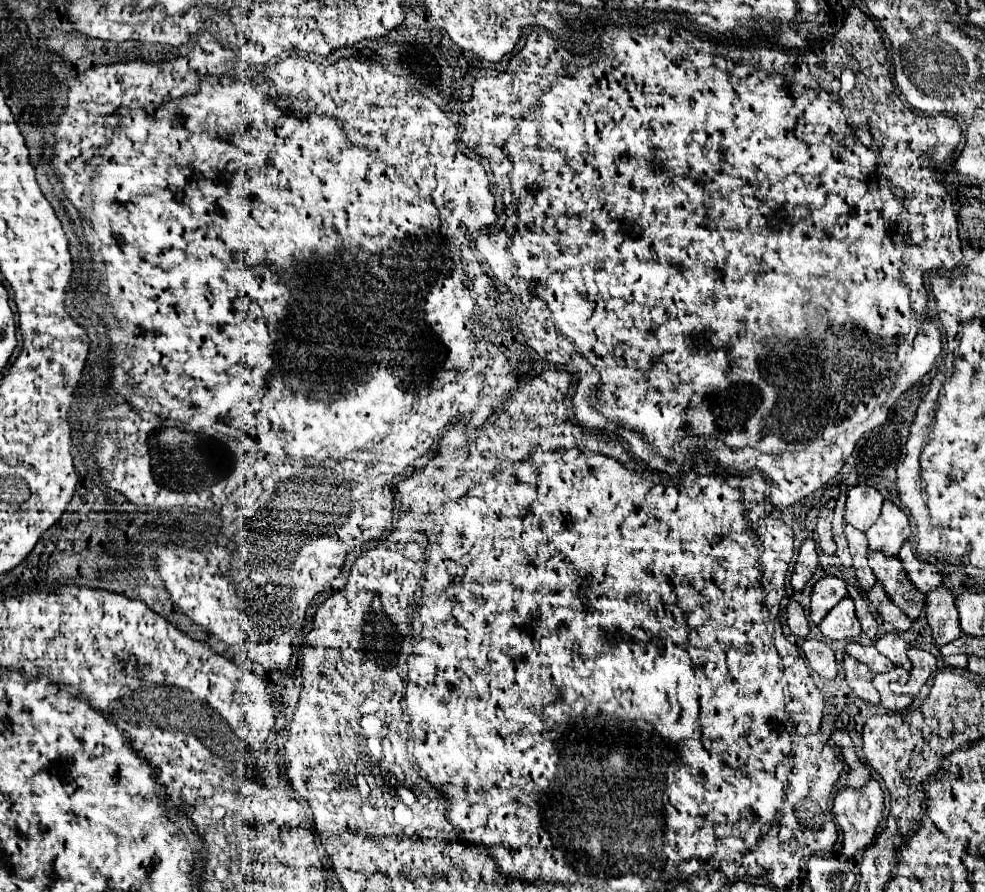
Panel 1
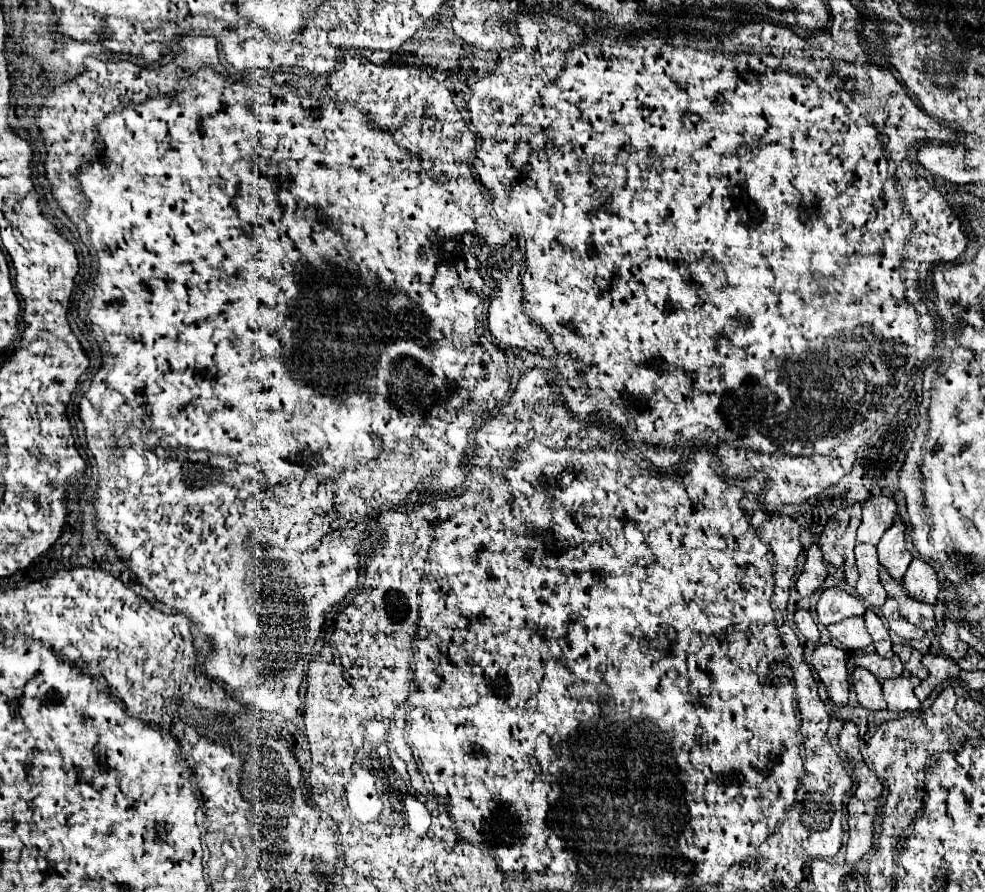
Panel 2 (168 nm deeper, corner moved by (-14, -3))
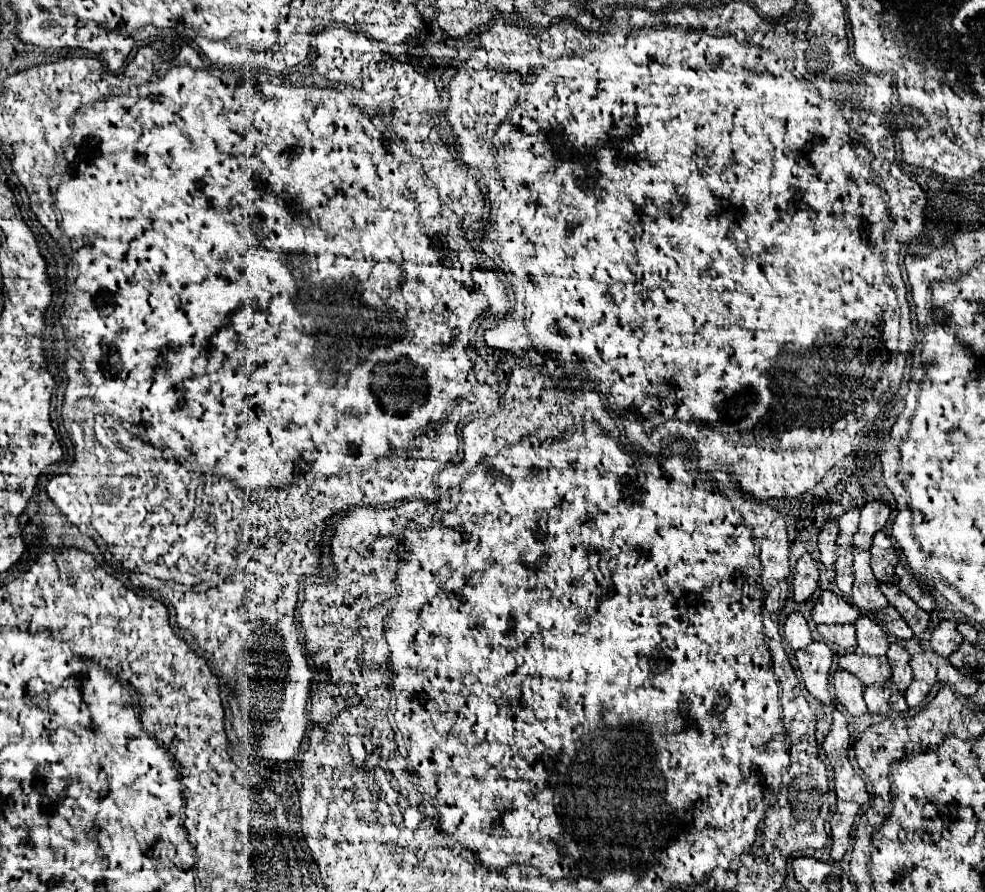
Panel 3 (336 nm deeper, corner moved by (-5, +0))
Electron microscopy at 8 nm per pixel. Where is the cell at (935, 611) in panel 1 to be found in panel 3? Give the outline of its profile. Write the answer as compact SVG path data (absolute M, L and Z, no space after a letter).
M941 621L941 625L935 627L931 635L931 647L941 657L949 657L957 649L959 643L963 643L963 635L957 631L955 621Z

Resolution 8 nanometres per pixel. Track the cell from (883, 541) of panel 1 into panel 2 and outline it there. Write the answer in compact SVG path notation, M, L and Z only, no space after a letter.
M898 516L898 518L894 518L894 526L890 526L890 530L884 532L882 540L876 546L880 564L896 580L902 580L908 564L912 562L912 552L908 552L904 536L906 536L906 524Z

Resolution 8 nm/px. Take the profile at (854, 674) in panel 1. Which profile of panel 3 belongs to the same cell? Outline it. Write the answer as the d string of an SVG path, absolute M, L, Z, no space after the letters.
M835 671L833 675L833 687L835 687L835 699L841 703L849 715L863 715L867 713L865 701L863 701L863 685L855 675L849 671Z

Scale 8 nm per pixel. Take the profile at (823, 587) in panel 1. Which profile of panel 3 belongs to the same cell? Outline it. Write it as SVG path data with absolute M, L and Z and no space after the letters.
M823 591L811 611L815 623L855 623L859 617L861 611L833 591Z

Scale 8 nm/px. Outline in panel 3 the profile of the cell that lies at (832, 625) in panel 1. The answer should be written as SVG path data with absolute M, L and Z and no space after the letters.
M817 625L817 631L821 633L823 641L835 643L841 649L855 649L857 647L857 635L855 625Z

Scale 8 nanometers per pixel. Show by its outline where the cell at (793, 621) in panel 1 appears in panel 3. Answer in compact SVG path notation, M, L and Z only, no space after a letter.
M789 613L789 617L785 619L783 631L785 631L785 639L787 639L787 643L789 643L789 647L793 651L803 649L805 645L813 643L809 625L807 625L807 621L805 621L805 617L801 613Z

